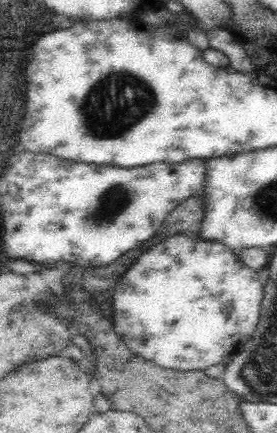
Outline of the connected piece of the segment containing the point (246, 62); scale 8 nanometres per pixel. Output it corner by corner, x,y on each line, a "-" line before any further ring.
212,28
212,30
204,30
210,42
210,48
216,48
220,52
224,52
230,58
230,70
240,76
240,74
250,74
256,70
256,64
252,64
250,56
246,54
246,50
242,50
242,46
236,42
234,34
226,28

